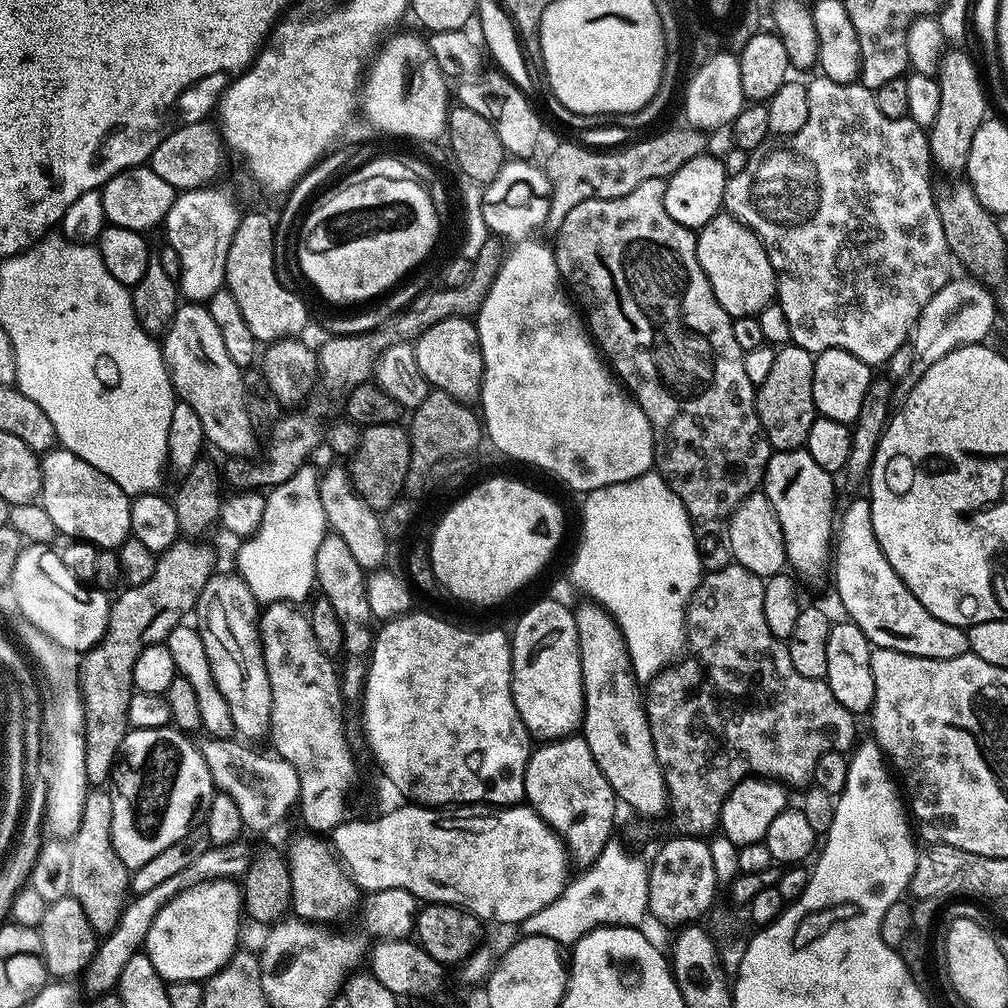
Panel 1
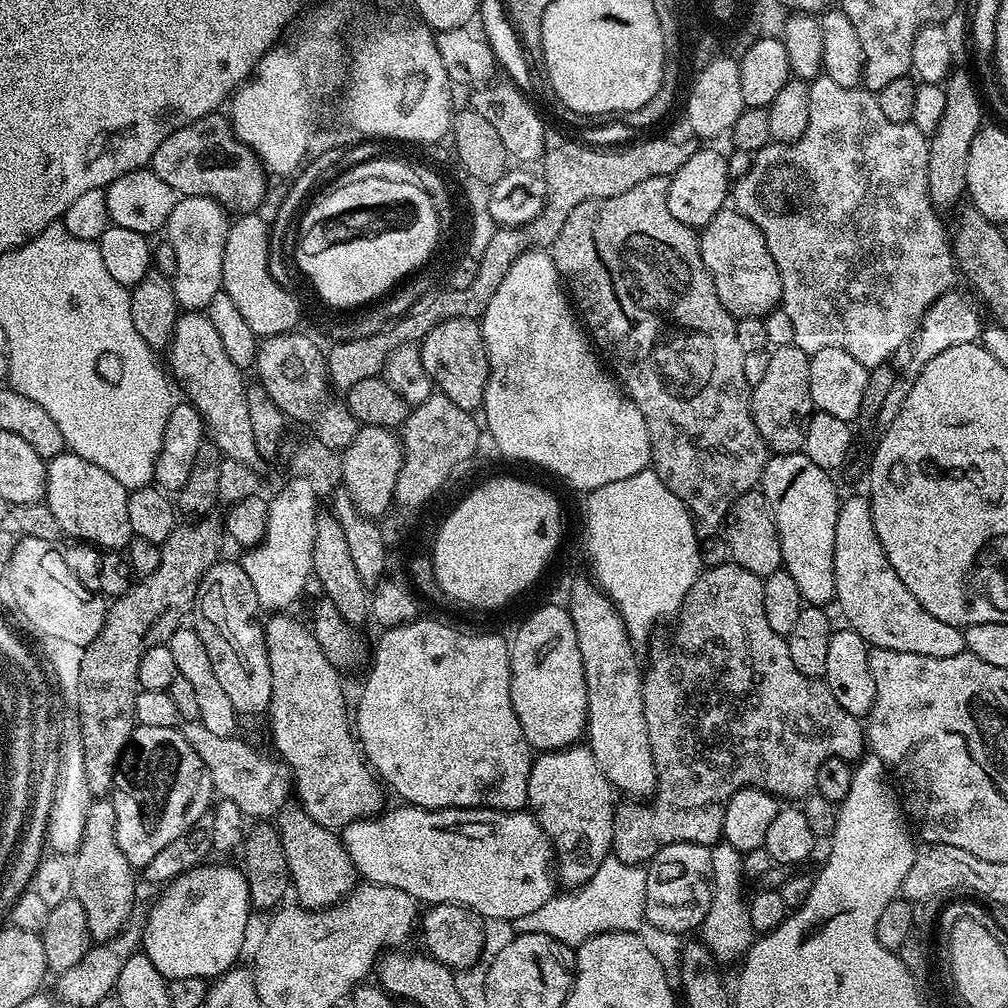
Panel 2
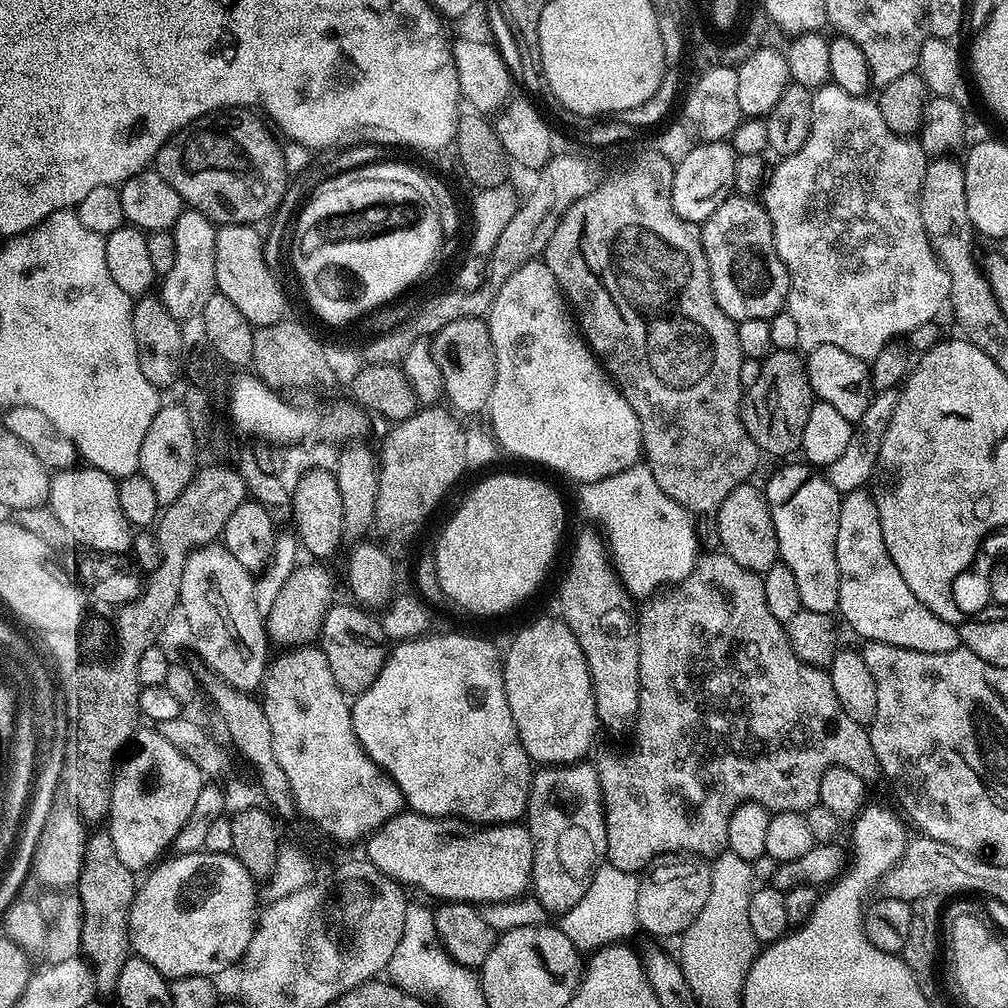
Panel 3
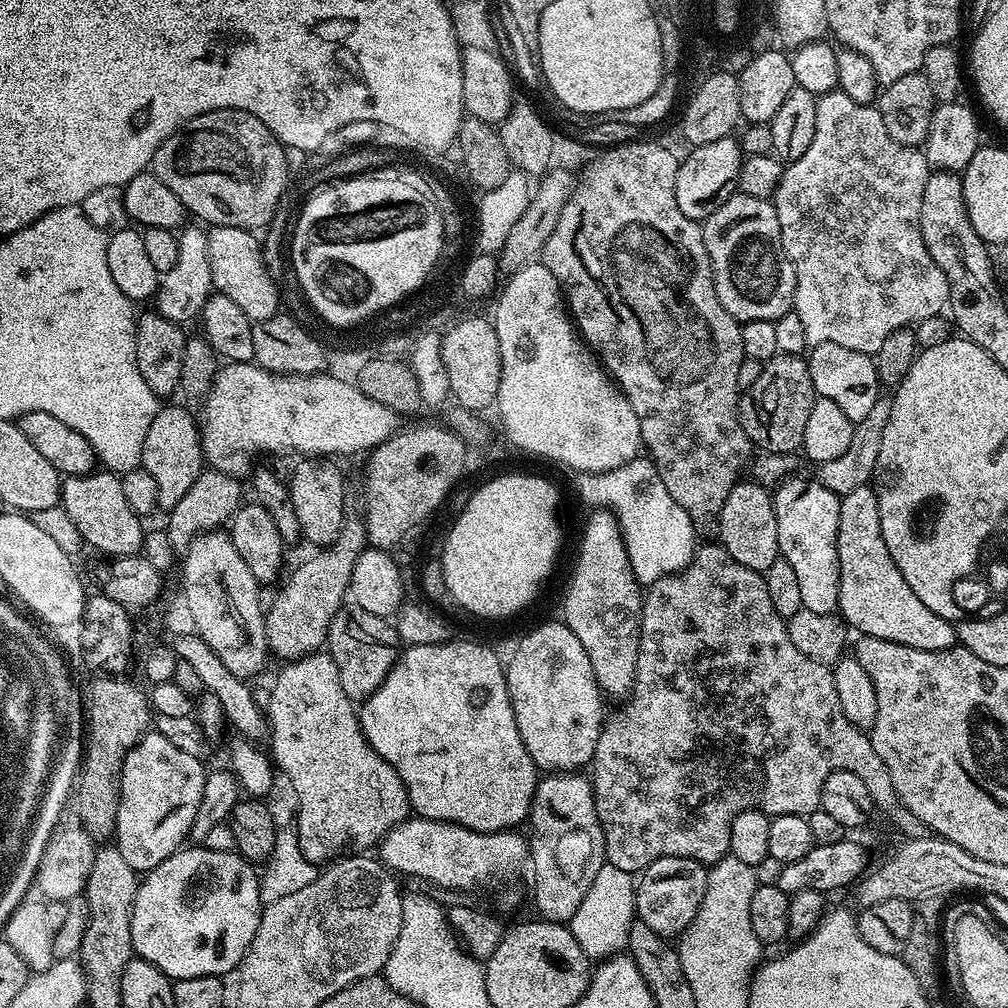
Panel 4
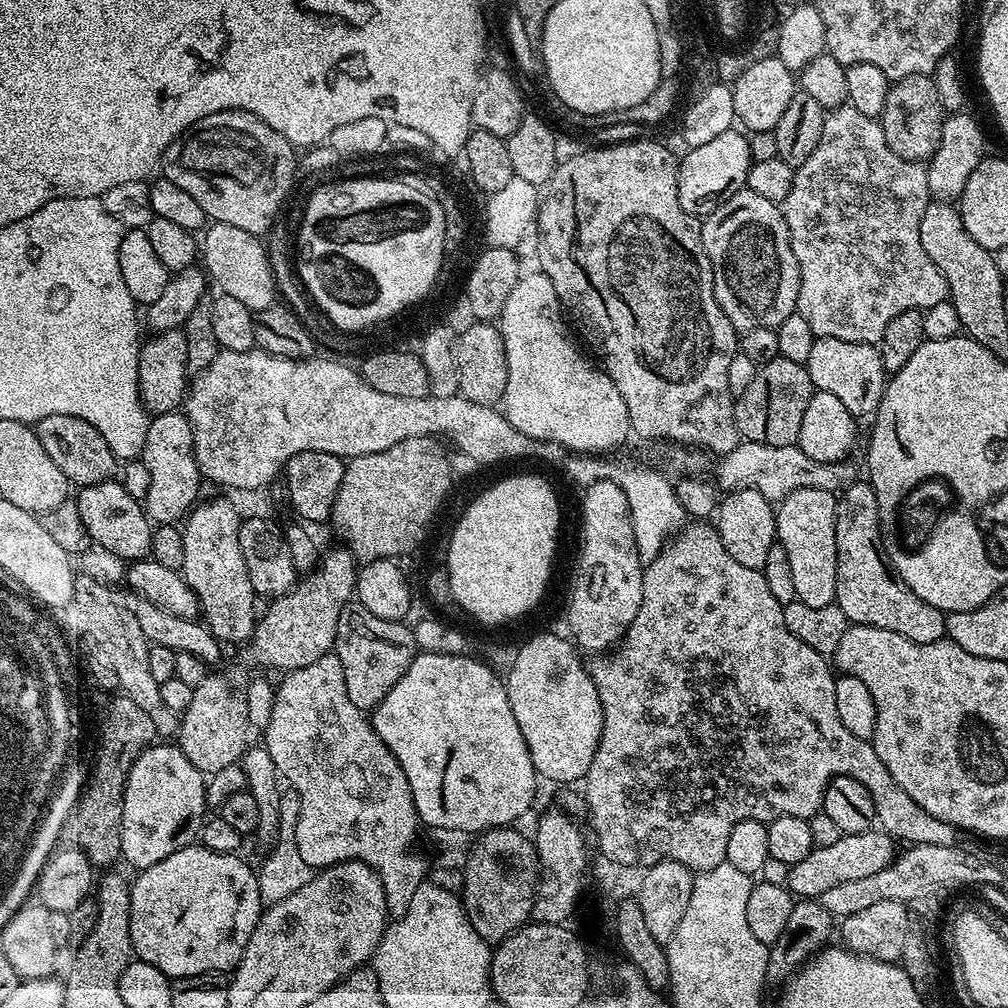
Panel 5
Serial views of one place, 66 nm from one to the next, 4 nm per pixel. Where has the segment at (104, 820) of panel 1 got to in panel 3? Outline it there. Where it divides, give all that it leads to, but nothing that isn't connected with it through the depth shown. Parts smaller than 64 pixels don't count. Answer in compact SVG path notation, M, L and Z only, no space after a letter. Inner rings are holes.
M93 831L87 837L84 864L74 885L75 895L80 896L84 911L80 951L96 965L97 979L101 985L115 985L130 955L128 915L138 891L138 880L122 863L122 858L118 858L118 850L114 850L108 831Z

